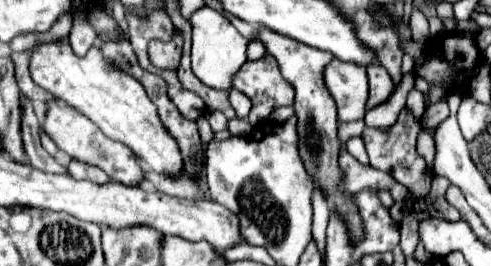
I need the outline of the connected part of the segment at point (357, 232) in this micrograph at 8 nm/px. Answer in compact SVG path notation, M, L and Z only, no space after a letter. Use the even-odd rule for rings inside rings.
M261 26L259 40L267 46L267 52L275 56L279 62L281 74L285 80L289 80L295 88L295 114L299 118L299 148L301 148L301 158L305 162L307 172L315 178L315 186L321 184L325 188L327 200L335 206L335 210L345 218L349 224L353 236L361 236L361 218L357 216L357 208L353 208L351 196L339 192L339 180L341 180L341 168L337 164L339 156L339 138L337 138L337 108L335 100L329 94L327 86L323 84L323 70L325 66L335 58L329 56L329 52L317 52L317 48L309 48L307 44L301 44L297 40L289 40L287 36L277 36L275 32L269 32L267 28Z

